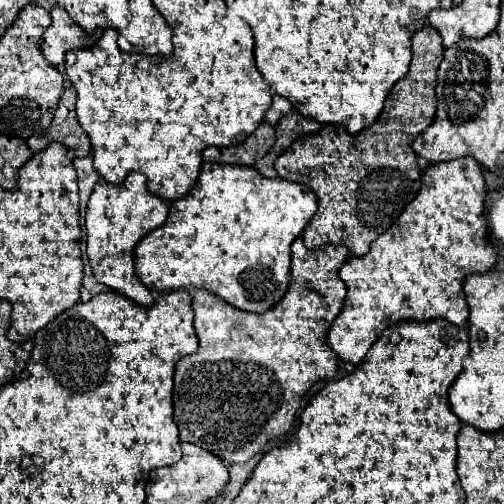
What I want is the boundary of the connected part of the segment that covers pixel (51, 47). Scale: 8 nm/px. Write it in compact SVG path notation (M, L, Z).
M54 6L50 10L52 16L52 24L50 28L44 32L40 48L44 58L58 66L64 62L64 54L72 48L88 48L96 42L98 34L86 34L70 16L66 10L62 10L60 6Z

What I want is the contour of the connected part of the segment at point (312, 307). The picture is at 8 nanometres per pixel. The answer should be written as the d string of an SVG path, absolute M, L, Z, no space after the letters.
M298 236L292 244L288 292L264 314L242 312L202 288L194 292L192 310L200 348L198 352L184 356L176 364L174 374L174 422L180 430L182 442L192 442L216 454L226 464L240 464L258 454L270 438L276 438L292 428L294 414L308 388L320 378L332 378L338 370L338 356L326 344L326 332L340 314L346 298L346 286L340 280L338 270L348 256L350 252L346 246L326 244L310 250Z

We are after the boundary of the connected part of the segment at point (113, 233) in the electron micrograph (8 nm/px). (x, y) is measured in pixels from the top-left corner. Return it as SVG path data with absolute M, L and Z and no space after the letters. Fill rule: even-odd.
M132 172L128 178L124 178L122 184L108 184L108 182L96 184L86 212L86 228L88 228L86 254L90 258L90 266L96 280L128 296L130 300L136 300L142 306L150 306L154 298L134 272L134 246L146 234L150 234L150 230L162 226L166 218L168 218L168 202L146 190L146 176L140 172Z

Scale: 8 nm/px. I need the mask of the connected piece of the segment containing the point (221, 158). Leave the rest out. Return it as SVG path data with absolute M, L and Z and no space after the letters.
M262 122L242 144L230 148L206 148L202 158L204 162L224 162L224 164L246 164L252 166L262 158L268 148L274 144L274 126Z

